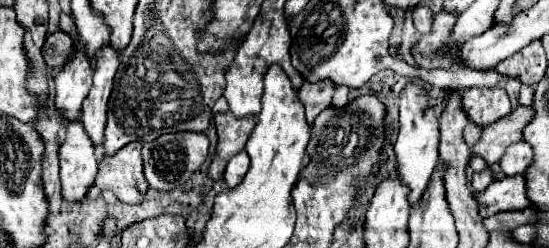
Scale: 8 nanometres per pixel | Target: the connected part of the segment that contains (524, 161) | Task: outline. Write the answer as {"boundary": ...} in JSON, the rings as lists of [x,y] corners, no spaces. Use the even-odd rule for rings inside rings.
{"boundary":[[[515,142],[505,150],[505,154],[499,160],[499,166],[505,172],[505,176],[523,174],[527,170],[527,164],[531,164],[531,156],[533,156],[533,152],[531,152],[529,144]]]}

